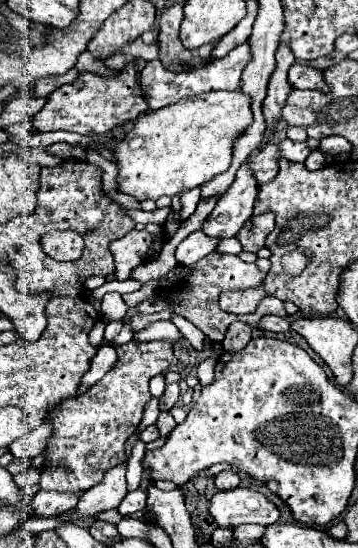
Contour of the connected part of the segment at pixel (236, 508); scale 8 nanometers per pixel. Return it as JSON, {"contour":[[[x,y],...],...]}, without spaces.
{"contour":[[[241,486],[229,492],[217,492],[209,502],[209,514],[219,528],[237,528],[241,524],[269,526],[269,524],[279,522],[279,510],[275,504],[271,504],[261,492],[253,488],[241,488]]]}

